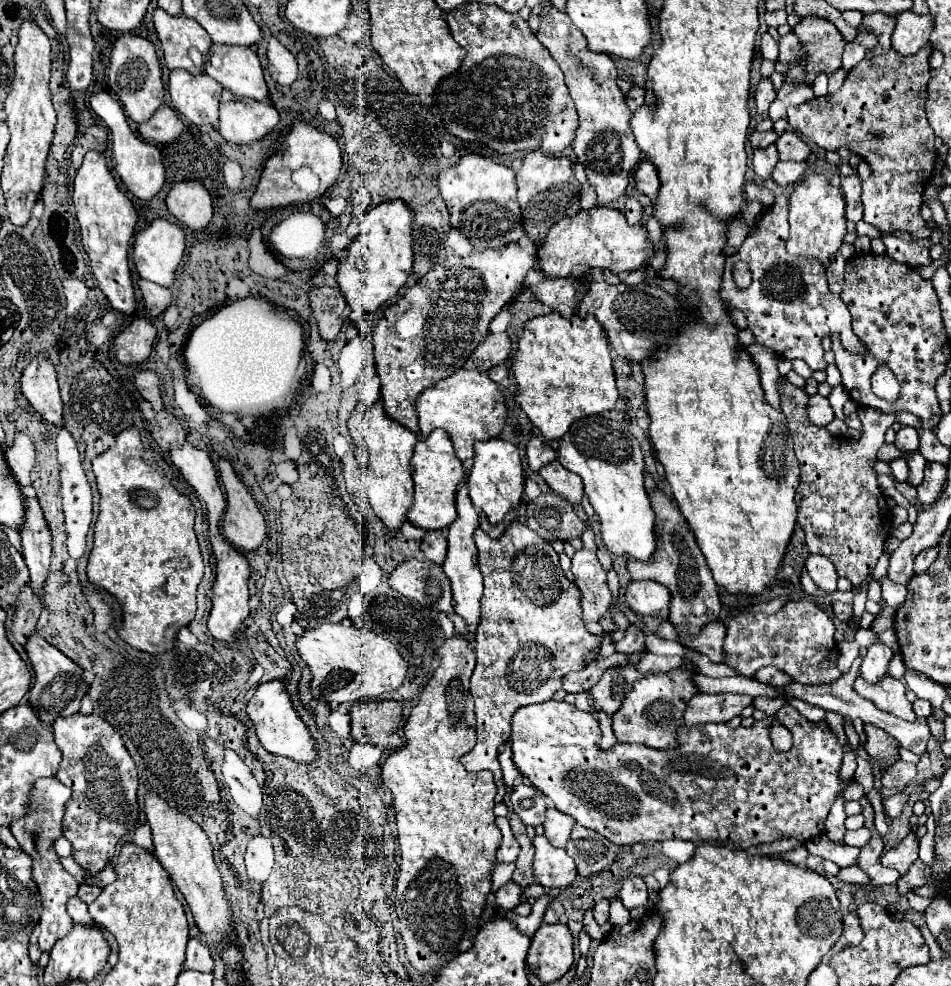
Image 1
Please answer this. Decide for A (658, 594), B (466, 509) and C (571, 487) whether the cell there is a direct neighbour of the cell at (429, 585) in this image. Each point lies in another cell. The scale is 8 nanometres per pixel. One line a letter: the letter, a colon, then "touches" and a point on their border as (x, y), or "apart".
A: apart
B: touches (451, 586)
C: apart

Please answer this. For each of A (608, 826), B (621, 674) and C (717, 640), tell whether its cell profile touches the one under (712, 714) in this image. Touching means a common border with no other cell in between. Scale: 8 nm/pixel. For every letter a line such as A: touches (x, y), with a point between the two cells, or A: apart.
A: touches (704, 724)
B: apart
C: apart

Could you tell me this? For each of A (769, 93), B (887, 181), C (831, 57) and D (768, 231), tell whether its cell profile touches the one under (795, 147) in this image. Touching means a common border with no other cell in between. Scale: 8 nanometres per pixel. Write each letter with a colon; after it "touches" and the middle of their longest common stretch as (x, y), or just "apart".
A: apart
B: touches (799, 135)
C: apart
D: apart

